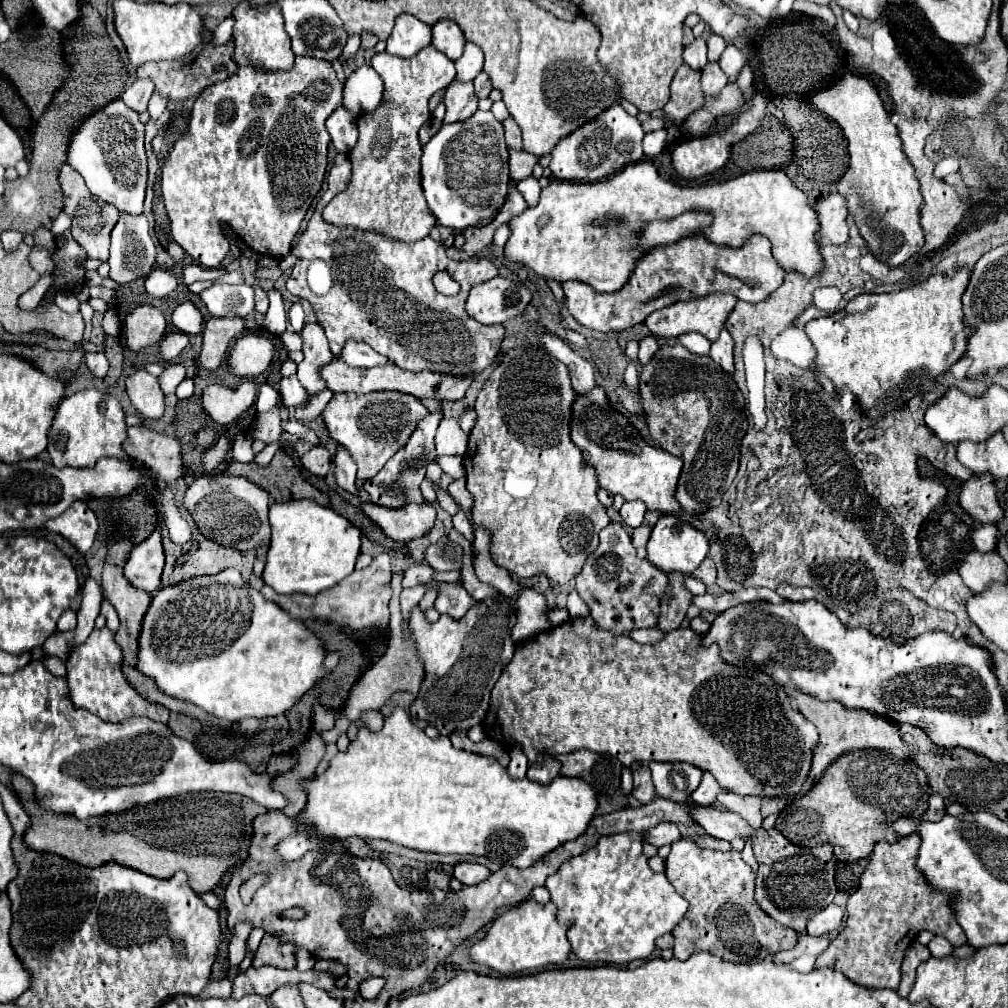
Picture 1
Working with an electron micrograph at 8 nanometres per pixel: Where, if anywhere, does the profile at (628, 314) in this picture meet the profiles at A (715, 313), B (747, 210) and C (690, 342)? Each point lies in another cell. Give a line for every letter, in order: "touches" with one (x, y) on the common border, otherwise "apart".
A: touches (703, 296)
B: touches (744, 242)
C: apart

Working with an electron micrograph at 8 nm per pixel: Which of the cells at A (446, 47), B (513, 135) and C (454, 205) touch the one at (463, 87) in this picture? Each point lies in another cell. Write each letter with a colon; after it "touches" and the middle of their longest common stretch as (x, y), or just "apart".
A: apart
B: apart
C: touches (460, 120)

